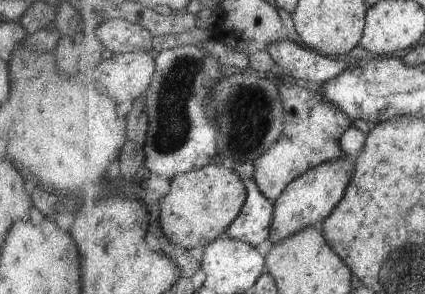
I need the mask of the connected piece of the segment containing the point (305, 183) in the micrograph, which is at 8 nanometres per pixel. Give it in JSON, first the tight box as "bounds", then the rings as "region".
{"bounds":[271,153,358,243],"region":[[[344,153],[344,157],[340,157],[336,161],[326,161],[318,167],[310,169],[308,173],[304,173],[296,181],[292,181],[289,188],[276,202],[274,231],[272,231],[271,241],[273,243],[284,241],[284,239],[308,229],[310,225],[322,226],[326,219],[333,215],[338,205],[342,203],[342,199],[346,197],[346,189],[354,177],[356,163],[358,163],[356,157],[350,157]]]}

